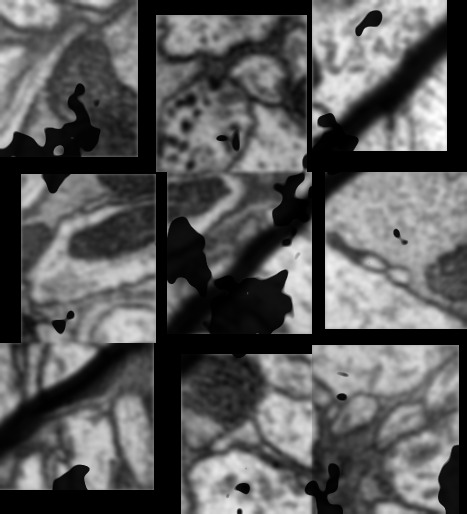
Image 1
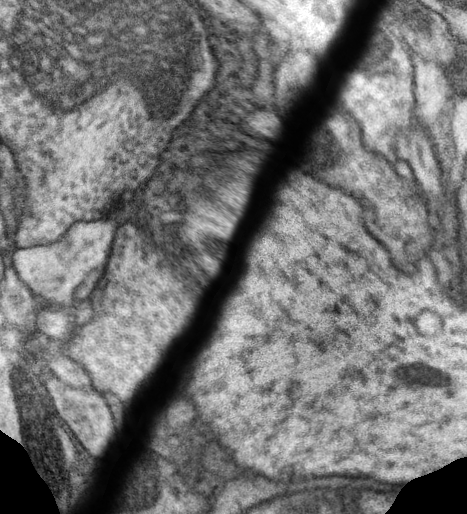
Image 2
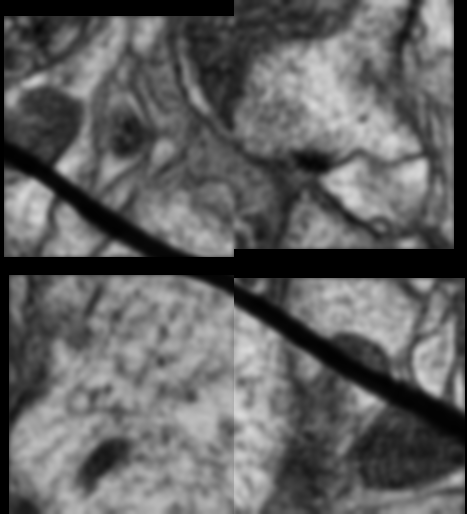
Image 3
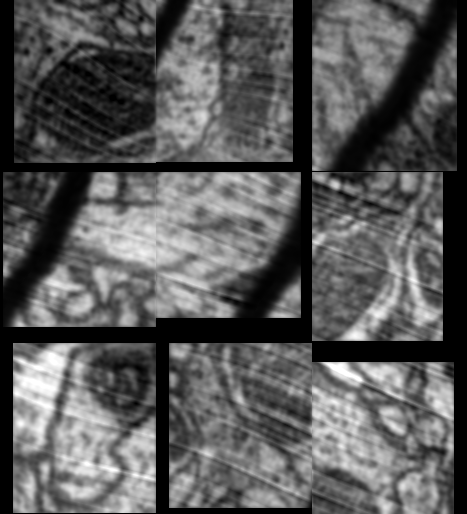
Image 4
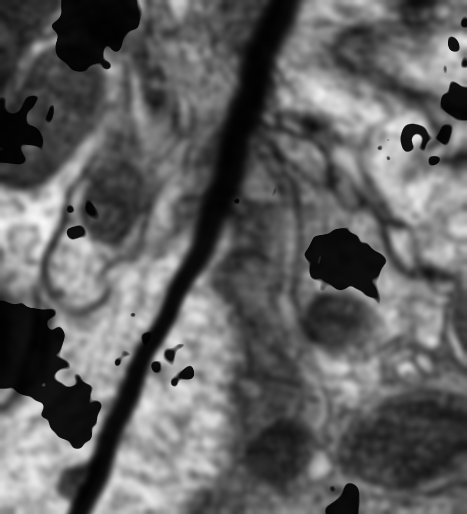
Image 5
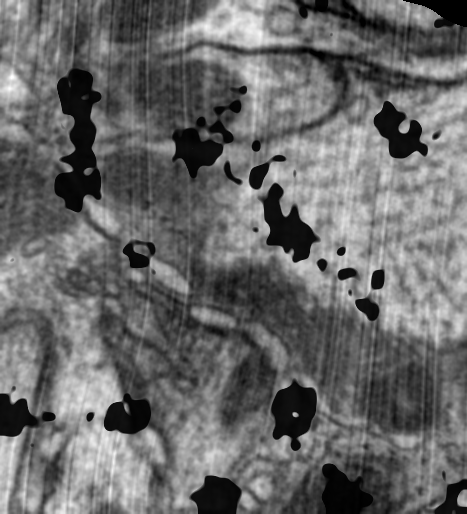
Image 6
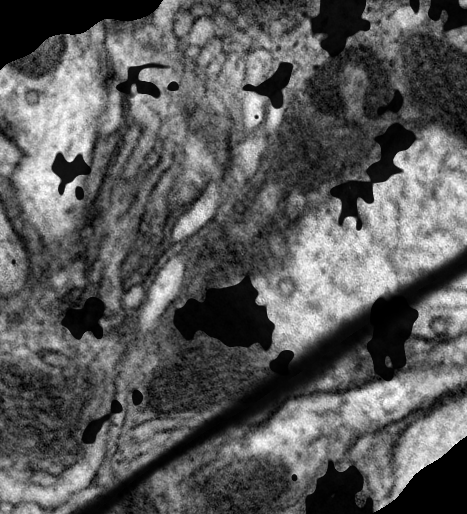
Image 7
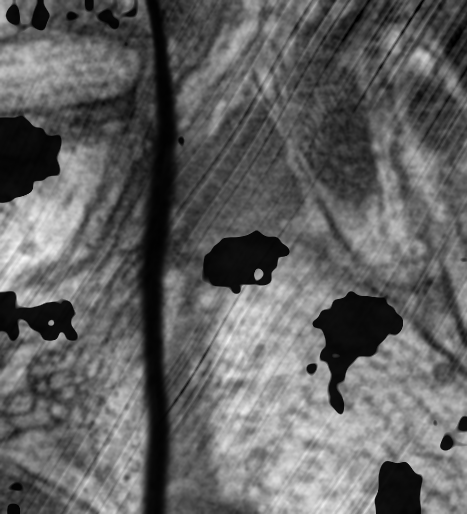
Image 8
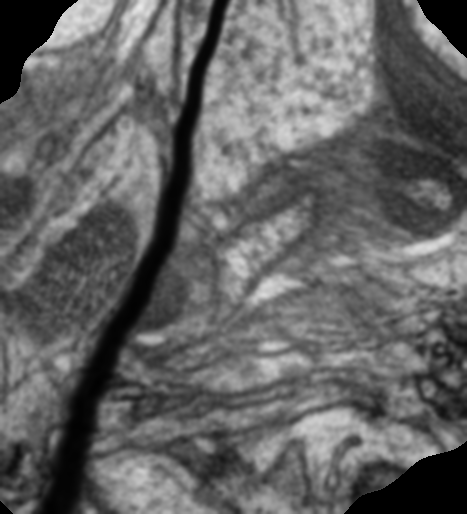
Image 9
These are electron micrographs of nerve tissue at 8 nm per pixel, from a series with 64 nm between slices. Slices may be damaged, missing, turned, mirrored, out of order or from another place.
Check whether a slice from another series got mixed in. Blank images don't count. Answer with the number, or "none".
1

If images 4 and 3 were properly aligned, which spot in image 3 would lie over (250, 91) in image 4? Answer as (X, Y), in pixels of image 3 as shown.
(306, 457)

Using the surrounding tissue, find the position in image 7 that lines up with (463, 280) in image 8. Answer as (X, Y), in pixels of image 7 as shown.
(380, 398)

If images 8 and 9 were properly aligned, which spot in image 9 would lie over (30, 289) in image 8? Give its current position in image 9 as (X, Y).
(387, 411)

